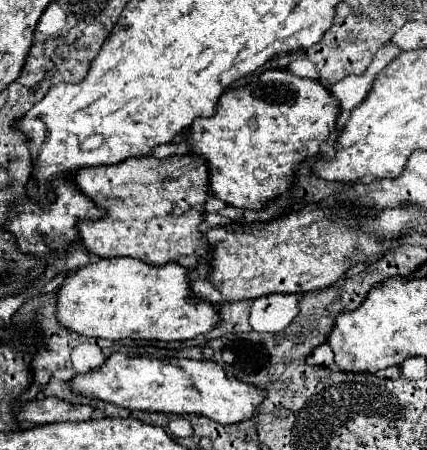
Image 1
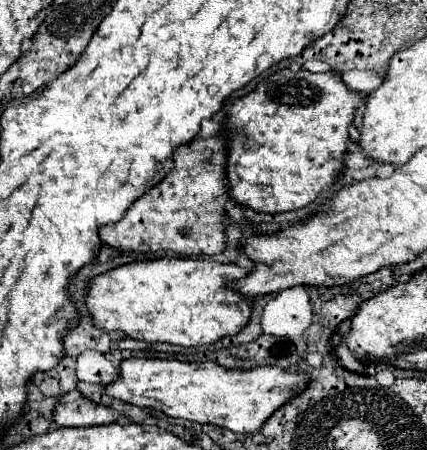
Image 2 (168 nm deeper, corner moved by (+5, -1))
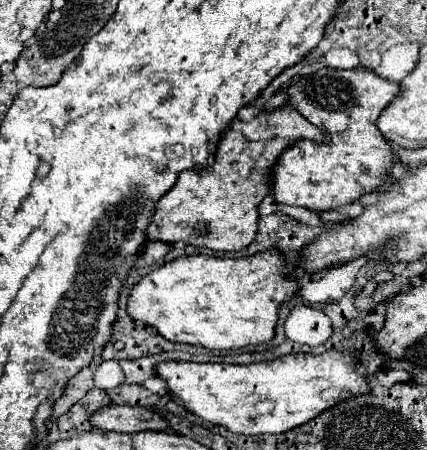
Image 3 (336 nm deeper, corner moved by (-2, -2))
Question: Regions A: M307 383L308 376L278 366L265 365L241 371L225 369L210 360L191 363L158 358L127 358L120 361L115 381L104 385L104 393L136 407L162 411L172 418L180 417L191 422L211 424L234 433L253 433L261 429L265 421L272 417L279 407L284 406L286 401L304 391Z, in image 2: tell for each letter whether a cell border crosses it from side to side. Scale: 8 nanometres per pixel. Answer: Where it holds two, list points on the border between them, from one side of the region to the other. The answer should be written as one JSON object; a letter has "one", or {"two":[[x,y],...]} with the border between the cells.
{"A":"one"}

